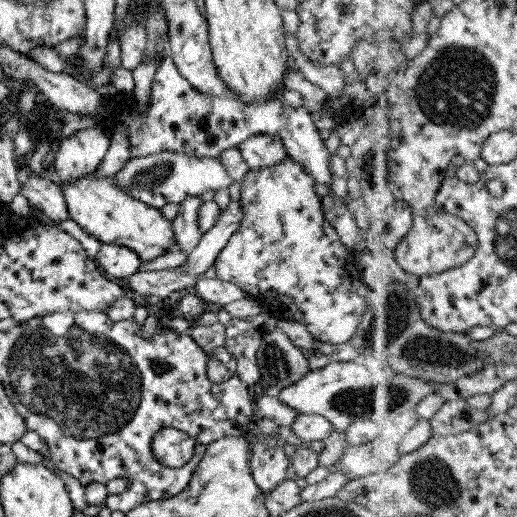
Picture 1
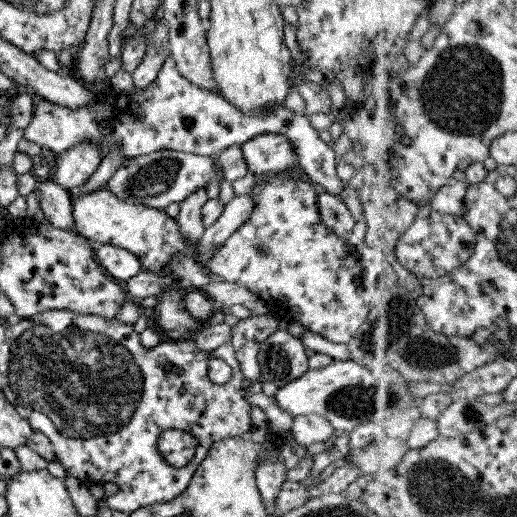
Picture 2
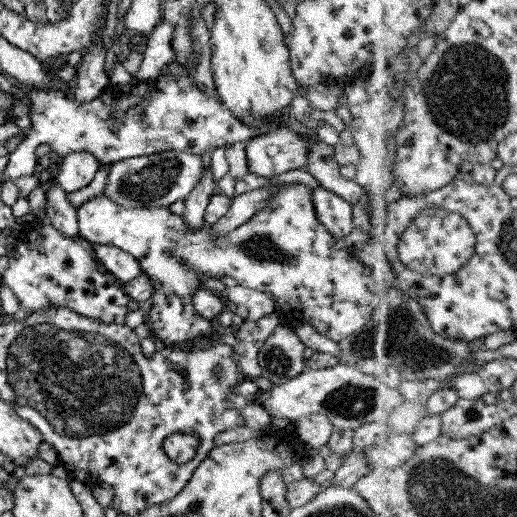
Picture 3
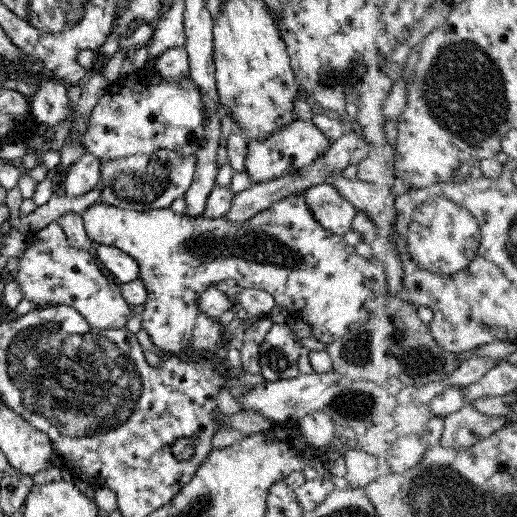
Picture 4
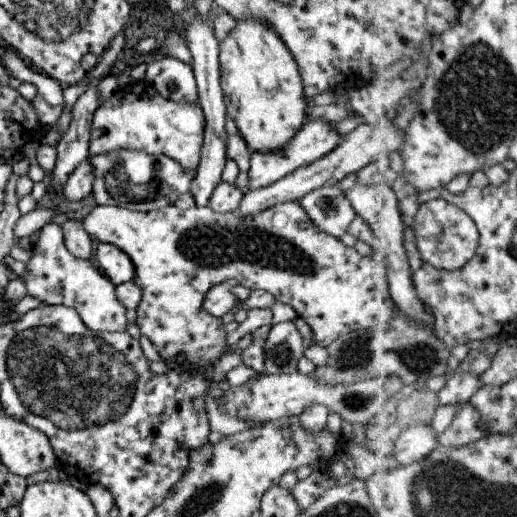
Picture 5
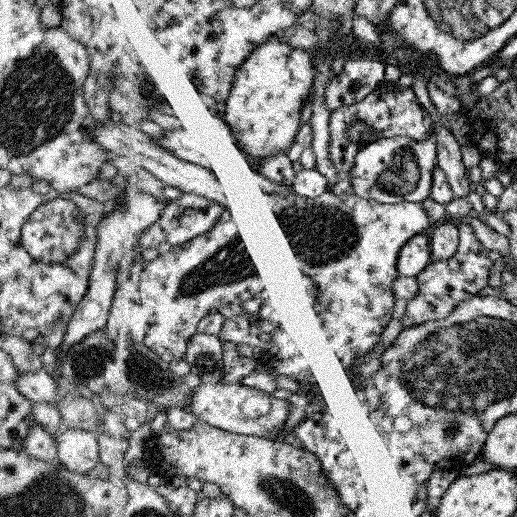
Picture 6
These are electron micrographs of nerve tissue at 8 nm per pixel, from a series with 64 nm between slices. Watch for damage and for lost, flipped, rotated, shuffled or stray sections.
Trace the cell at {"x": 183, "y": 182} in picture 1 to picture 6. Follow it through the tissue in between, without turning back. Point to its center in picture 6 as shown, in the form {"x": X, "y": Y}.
{"x": 389, "y": 170}

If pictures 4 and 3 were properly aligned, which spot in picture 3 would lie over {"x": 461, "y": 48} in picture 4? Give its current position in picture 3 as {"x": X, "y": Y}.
{"x": 472, "y": 50}

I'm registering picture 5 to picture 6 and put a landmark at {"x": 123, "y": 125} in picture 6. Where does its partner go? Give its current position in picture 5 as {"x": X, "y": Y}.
{"x": 390, "y": 119}

